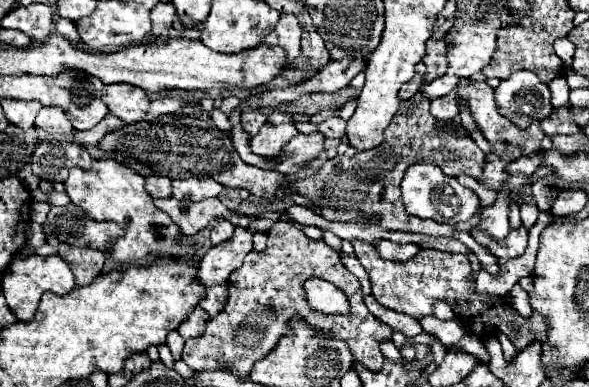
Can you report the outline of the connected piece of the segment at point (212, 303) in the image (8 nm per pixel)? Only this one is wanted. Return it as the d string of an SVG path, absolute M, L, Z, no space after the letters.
M216 285L216 287L212 287L212 289L206 291L206 297L204 297L198 305L214 317L216 313L220 313L220 311L224 309L226 299L228 299L228 289L226 289L226 285Z

